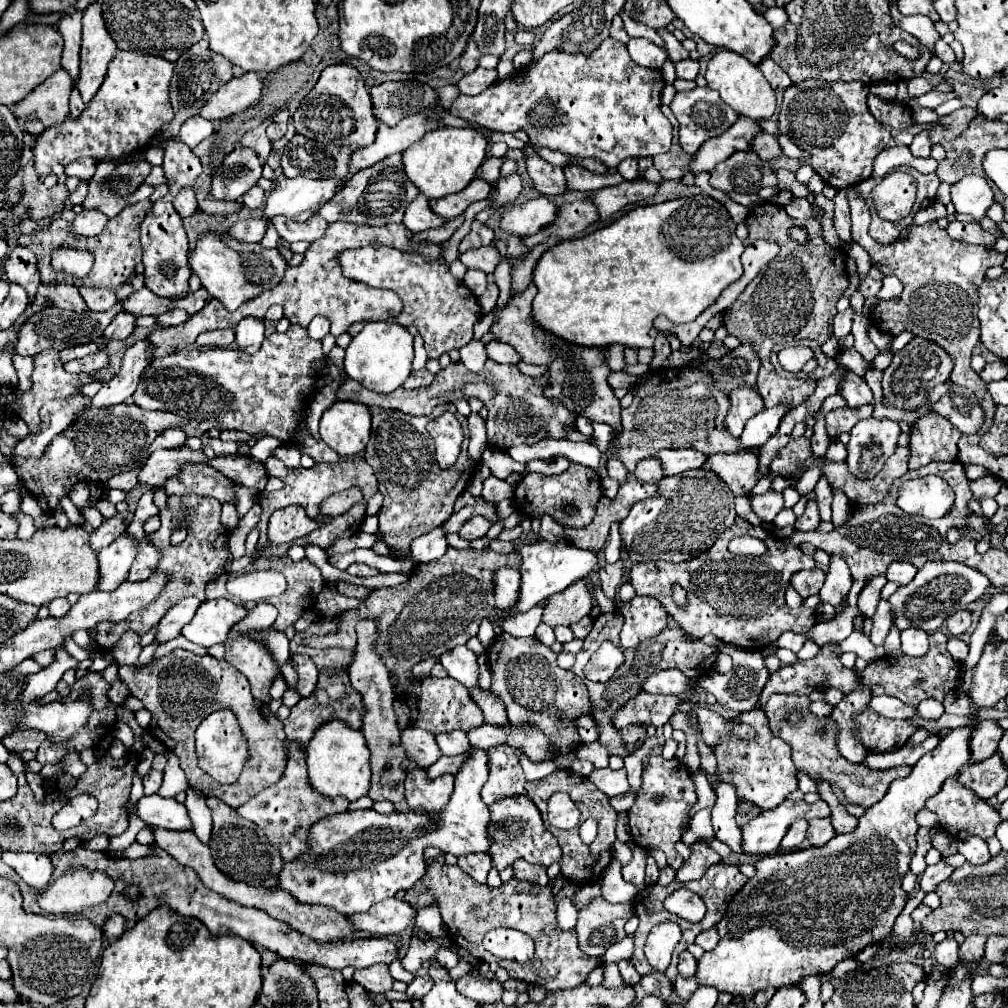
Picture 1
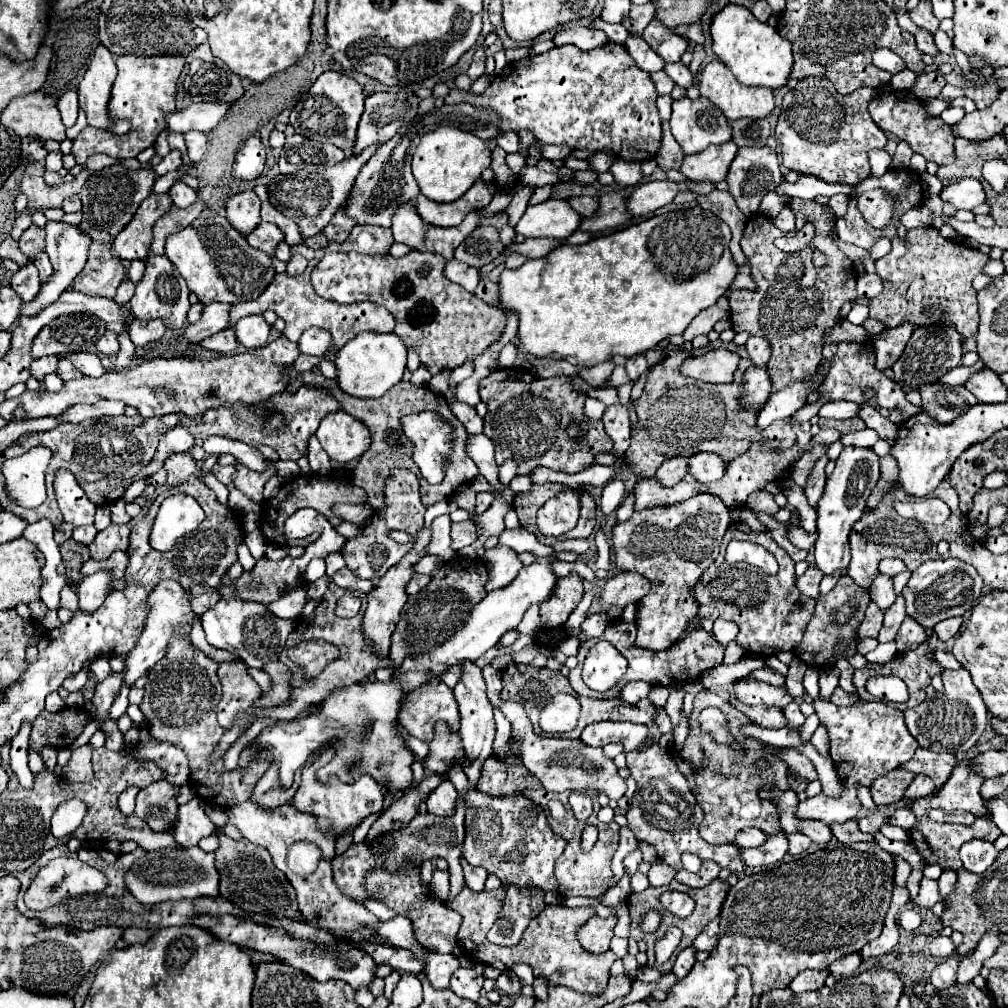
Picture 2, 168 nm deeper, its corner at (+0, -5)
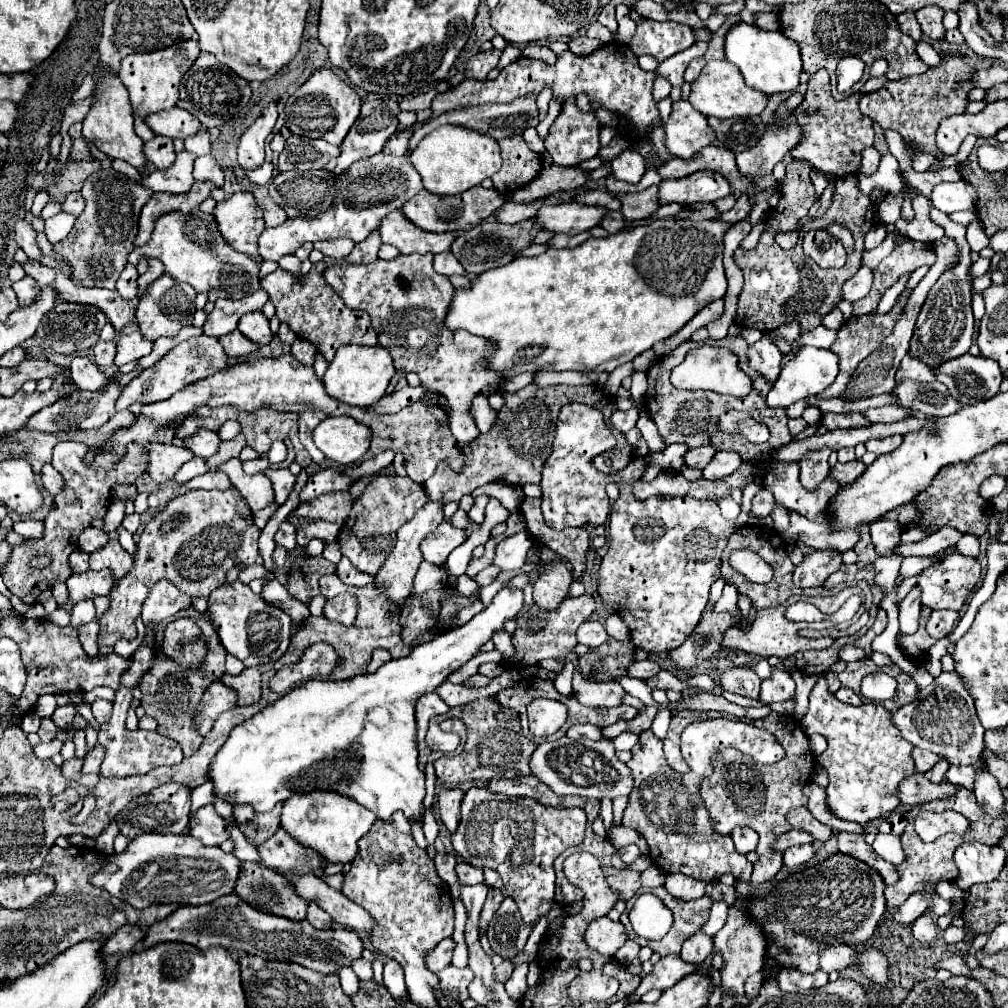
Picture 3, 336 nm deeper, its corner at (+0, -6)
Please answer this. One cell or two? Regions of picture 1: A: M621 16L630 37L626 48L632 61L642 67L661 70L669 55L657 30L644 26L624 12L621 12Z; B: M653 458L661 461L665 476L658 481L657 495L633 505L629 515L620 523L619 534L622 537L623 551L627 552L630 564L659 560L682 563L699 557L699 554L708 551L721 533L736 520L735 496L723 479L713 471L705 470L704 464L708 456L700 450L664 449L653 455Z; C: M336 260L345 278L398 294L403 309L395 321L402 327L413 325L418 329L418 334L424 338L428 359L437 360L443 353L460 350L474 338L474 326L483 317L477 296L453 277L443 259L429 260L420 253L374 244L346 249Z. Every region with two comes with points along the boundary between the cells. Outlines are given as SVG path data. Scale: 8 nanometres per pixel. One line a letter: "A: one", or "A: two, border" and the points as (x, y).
A: two, border (630, 38), (642, 37), (664, 48)
B: two, border (703, 467), (684, 471), (665, 475)
C: one

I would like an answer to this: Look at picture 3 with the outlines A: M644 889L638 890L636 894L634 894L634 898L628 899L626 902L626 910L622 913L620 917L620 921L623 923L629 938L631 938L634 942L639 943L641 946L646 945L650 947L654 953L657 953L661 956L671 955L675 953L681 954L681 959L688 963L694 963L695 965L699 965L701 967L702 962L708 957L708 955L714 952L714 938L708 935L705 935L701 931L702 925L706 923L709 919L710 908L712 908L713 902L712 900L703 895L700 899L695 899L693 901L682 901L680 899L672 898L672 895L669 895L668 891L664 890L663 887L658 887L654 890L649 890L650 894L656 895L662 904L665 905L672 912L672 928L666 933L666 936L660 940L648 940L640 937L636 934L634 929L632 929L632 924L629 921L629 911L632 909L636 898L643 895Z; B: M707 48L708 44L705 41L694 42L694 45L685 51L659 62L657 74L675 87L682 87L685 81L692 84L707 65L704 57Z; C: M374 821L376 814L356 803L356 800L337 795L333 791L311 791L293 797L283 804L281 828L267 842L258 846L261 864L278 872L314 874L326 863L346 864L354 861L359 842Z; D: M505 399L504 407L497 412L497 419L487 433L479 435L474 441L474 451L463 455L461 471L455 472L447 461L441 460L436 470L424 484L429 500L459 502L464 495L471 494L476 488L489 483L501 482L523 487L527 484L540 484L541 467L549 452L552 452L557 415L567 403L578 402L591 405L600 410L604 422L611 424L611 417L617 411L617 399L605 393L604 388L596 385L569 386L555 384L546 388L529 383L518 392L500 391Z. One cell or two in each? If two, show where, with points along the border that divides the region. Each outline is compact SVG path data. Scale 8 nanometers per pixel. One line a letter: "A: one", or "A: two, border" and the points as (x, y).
A: two, border (700, 930), (696, 930), (681, 944), (681, 953)
B: two, border (703, 56), (697, 56), (687, 65), (684, 72), (685, 80)
C: two, border (281, 828), (303, 847), (315, 850), (326, 862)
D: one

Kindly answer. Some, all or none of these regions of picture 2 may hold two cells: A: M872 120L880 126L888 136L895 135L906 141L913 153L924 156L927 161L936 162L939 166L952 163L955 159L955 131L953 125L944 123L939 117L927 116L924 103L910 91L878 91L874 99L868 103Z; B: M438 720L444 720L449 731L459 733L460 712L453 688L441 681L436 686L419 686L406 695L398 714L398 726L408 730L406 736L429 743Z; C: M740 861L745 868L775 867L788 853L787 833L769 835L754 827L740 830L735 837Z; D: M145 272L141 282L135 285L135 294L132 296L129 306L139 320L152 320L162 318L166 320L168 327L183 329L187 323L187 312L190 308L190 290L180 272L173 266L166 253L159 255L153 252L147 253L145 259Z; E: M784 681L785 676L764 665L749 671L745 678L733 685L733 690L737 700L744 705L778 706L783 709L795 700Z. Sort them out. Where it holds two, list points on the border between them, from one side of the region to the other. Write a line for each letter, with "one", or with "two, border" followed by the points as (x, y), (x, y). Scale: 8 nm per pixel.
A: one
B: one
C: two, border (771, 835), (760, 846), (747, 848), (740, 845), (737, 846)
D: one
E: two, border (741, 681), (763, 680), (770, 684), (783, 683)

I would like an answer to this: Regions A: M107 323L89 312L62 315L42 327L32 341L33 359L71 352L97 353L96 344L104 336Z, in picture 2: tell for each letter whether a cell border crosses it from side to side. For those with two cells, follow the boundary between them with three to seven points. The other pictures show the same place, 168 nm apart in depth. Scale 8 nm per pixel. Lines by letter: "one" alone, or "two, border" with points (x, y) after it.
A: one

